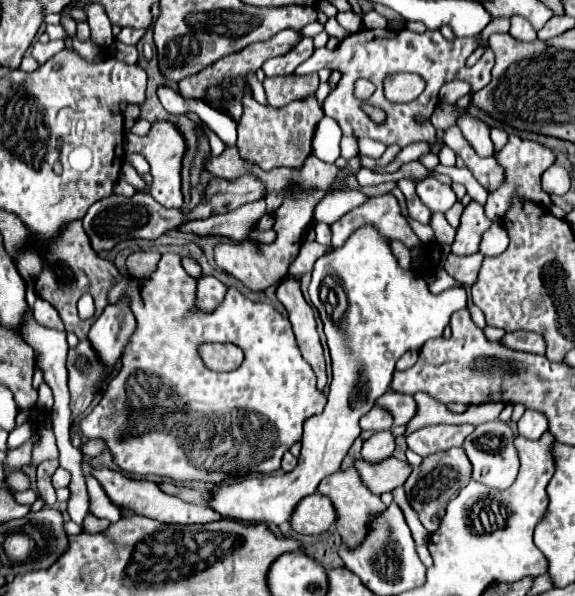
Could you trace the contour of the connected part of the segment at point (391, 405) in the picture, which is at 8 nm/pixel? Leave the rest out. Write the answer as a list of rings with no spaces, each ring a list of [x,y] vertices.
[[[387,391],[375,401],[375,405],[389,411],[393,415],[395,425],[405,425],[415,415],[415,399],[411,395]]]

